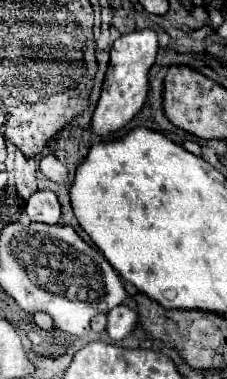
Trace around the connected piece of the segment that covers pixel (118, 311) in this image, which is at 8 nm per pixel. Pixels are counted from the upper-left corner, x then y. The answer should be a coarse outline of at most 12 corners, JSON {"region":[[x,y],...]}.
{"region":[[120,304],[108,312],[108,336],[126,338],[138,324],[132,306]]}

